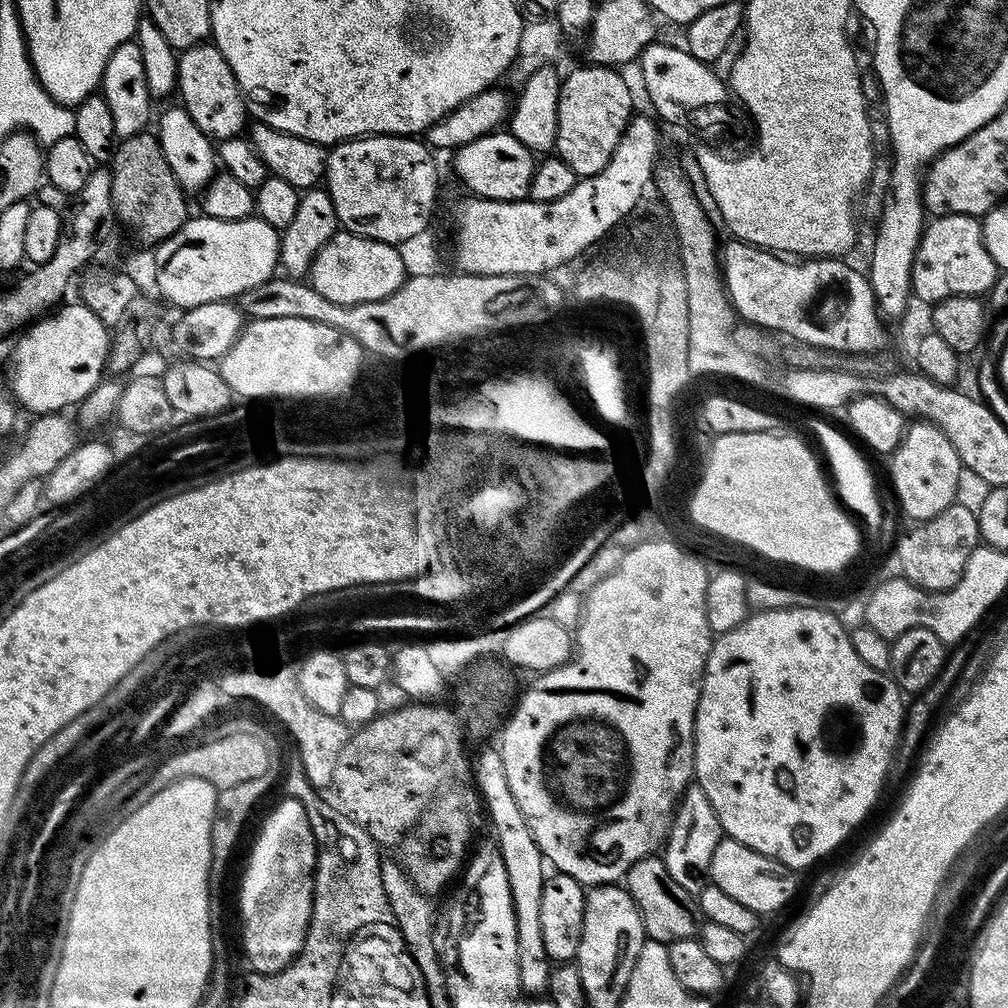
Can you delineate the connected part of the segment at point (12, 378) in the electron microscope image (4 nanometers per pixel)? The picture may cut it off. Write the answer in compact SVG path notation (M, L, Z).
M79 302L66 305L57 316L54 315L48 314L37 319L12 348L12 365L8 368L6 380L17 405L21 409L29 408L32 414L56 414L61 410L71 409L82 398L86 398L90 390L100 385L106 372L110 351L109 325L103 324L94 310Z

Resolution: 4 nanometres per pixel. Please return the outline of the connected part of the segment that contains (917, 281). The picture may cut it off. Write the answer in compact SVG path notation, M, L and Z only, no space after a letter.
M938 216L927 221L920 245L912 263L912 296L927 306L935 306L940 300L951 296L980 296L991 293L996 282L998 269L990 250L984 245L984 230L981 221L975 216Z

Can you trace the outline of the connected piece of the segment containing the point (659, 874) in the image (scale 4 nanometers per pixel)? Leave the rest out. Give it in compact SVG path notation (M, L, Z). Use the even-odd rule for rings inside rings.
M653 854L634 862L623 883L638 906L647 939L670 945L699 937L702 917L697 897L674 882L670 870L666 870L666 862L659 855Z

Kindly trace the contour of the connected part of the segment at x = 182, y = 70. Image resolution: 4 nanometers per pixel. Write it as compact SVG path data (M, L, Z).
M211 42L195 44L179 53L176 65L176 86L179 103L194 118L194 126L207 134L209 140L219 142L245 131L246 105L244 95L240 93L238 82L222 54Z

